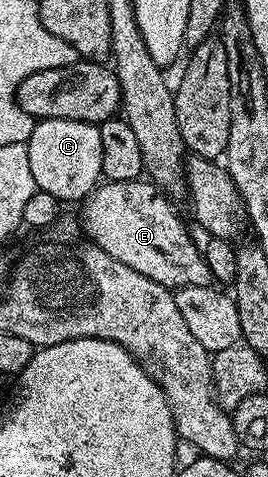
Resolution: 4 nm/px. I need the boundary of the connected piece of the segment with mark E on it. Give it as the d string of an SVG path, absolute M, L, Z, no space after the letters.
M143 178L130 180L128 184L100 183L81 204L83 232L87 235L84 237L101 250L105 250L109 258L117 258L117 262L125 262L125 266L137 270L137 274L145 274L145 278L153 278L153 282L172 290L184 288L196 283L195 272L207 272L207 263L203 260L200 245L195 245L194 238L187 233L186 226L171 205L172 201L155 184Z

